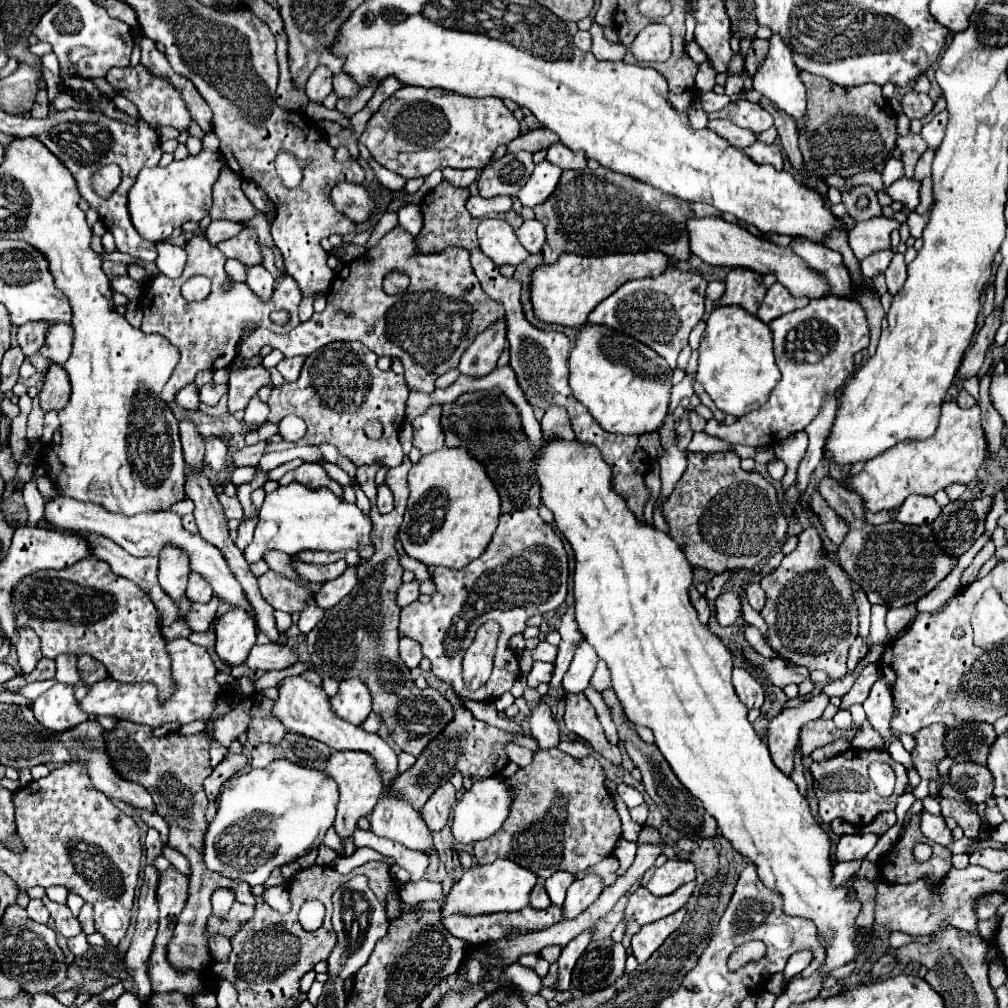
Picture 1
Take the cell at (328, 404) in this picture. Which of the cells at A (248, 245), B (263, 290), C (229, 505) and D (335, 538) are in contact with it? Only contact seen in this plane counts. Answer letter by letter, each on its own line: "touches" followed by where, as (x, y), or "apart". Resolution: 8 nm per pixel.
A: apart
B: apart
C: apart
D: apart

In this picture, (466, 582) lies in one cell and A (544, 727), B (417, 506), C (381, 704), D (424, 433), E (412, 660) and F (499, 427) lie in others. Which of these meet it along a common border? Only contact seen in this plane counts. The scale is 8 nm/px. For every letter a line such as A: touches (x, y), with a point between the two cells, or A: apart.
A: apart
B: touches (478, 556)
C: touches (398, 622)
D: apart
E: touches (415, 640)
F: touches (519, 510)

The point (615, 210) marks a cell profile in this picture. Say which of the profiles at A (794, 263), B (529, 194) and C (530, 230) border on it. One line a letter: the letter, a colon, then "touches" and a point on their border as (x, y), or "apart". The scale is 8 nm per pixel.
A: touches (688, 234)
B: touches (552, 192)
C: touches (545, 232)

